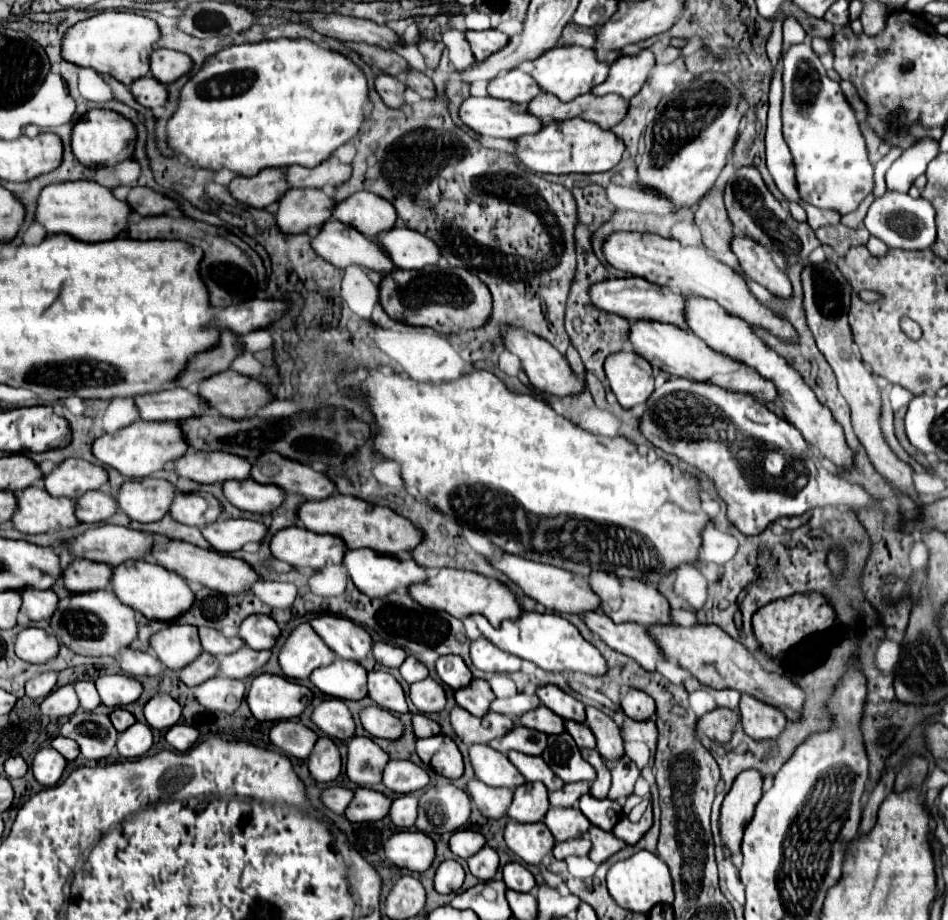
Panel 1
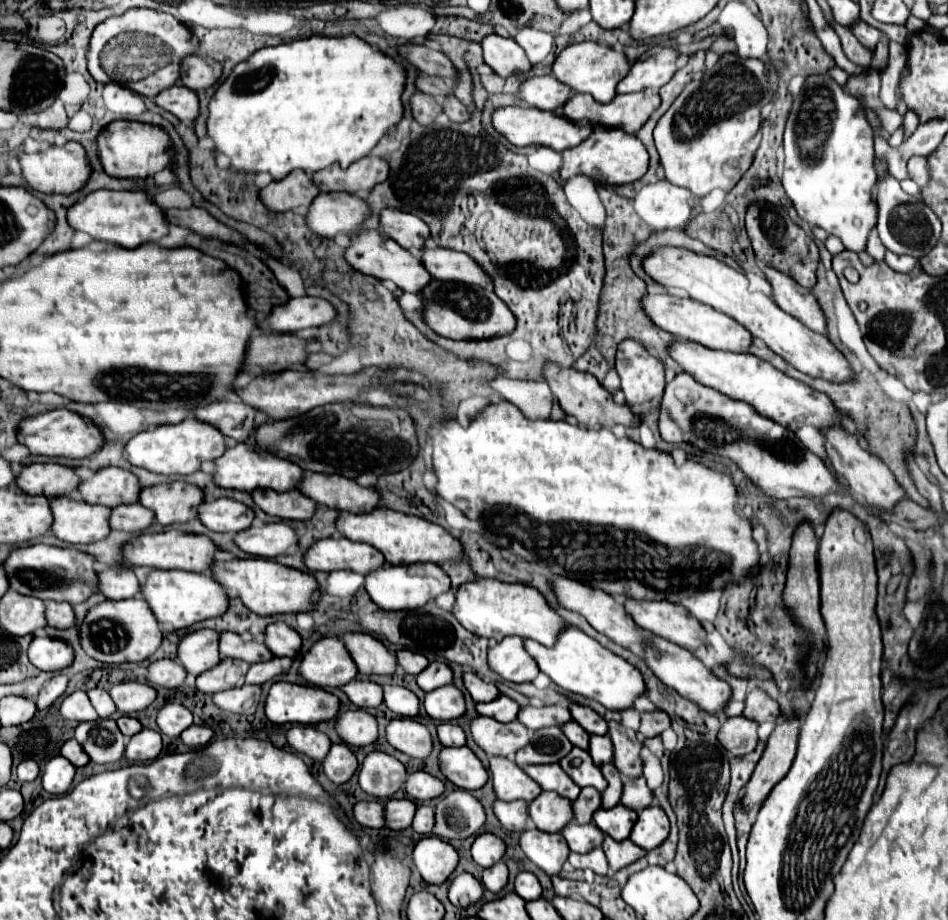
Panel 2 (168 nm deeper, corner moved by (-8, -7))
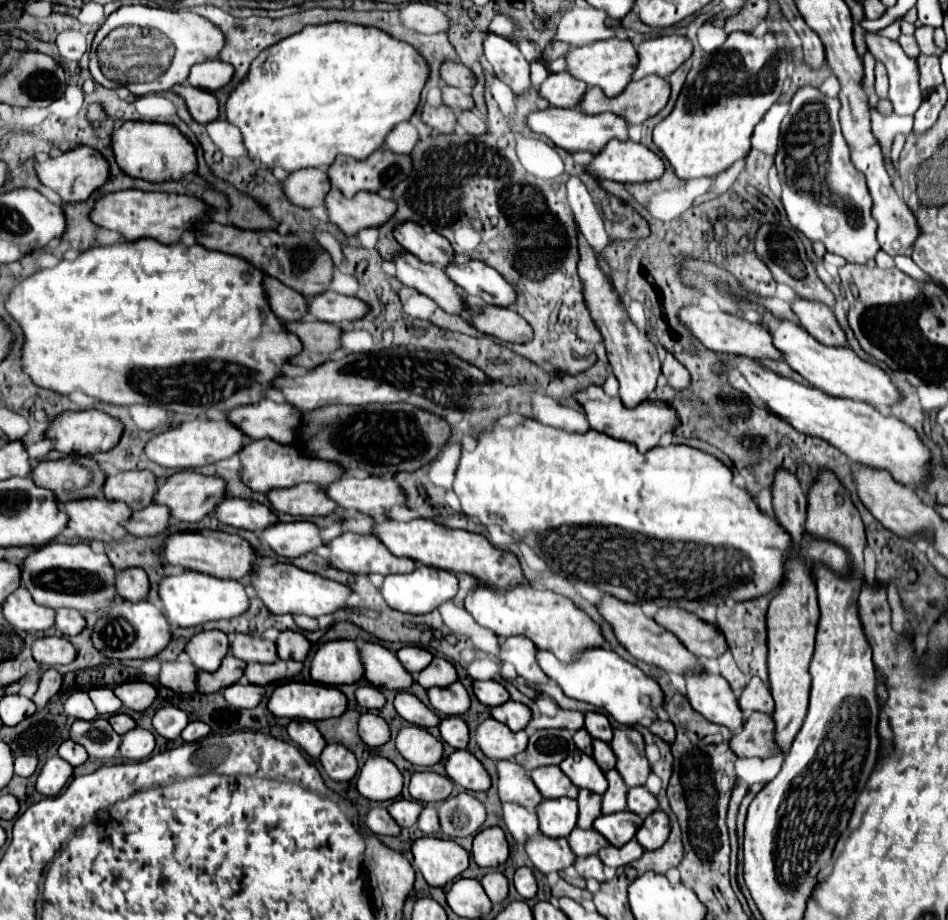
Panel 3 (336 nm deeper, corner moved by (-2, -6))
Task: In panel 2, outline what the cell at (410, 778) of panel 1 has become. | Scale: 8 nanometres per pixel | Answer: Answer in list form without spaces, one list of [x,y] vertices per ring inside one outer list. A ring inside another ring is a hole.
[[[417,771],[417,773],[409,775],[409,779],[405,783],[405,791],[415,801],[431,801],[431,799],[437,799],[439,795],[443,795],[445,783],[425,771]]]

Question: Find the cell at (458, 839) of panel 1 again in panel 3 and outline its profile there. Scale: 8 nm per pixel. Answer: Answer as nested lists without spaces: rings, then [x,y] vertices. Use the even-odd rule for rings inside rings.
[[[485,828],[473,838],[473,858],[483,868],[495,868],[509,858],[509,844],[501,828]]]

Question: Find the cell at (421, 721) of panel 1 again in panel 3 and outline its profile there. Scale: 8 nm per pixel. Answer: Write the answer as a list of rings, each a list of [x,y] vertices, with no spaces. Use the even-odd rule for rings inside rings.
[[[457,716],[443,718],[441,724],[439,724],[439,732],[441,732],[441,738],[449,746],[453,746],[453,748],[467,748],[469,728],[467,728],[467,724],[461,718],[457,718]]]

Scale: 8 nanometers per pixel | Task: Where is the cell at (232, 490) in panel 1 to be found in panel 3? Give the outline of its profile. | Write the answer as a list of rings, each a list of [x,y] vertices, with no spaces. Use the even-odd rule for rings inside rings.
[[[299,484],[295,488],[275,488],[265,492],[269,504],[277,512],[285,512],[291,516],[313,518],[313,516],[329,516],[335,508],[325,494],[319,494],[317,484]]]

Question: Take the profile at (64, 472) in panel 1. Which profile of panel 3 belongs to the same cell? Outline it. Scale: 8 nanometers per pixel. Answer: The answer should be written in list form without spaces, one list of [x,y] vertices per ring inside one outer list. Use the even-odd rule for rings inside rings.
[[[147,470],[117,472],[113,476],[107,476],[103,484],[103,496],[115,502],[123,502],[131,510],[139,510],[151,504],[155,486],[155,476]]]

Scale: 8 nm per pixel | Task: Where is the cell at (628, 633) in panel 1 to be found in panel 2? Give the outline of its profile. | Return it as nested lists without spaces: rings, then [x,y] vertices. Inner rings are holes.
[[[655,635],[643,649],[645,649],[645,663],[667,687],[675,689],[681,697],[697,703],[705,713],[725,715],[725,707],[731,699],[731,687],[723,679],[715,677],[691,651]]]

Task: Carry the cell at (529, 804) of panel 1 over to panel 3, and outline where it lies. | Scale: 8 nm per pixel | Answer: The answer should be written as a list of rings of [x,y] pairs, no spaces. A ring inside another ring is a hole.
[[[571,798],[543,800],[537,806],[539,830],[551,838],[569,836],[577,822],[577,802]]]

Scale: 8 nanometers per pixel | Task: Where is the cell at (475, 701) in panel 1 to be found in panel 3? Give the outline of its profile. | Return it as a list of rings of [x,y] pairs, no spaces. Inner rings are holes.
[[[505,702],[505,704],[499,704],[499,706],[493,706],[491,708],[491,716],[503,724],[507,724],[513,732],[517,730],[523,730],[531,718],[531,710],[521,704],[521,702]]]

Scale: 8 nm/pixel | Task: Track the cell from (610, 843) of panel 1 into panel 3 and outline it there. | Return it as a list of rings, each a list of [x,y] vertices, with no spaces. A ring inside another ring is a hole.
[[[635,840],[627,842],[627,844],[621,846],[621,848],[609,844],[609,846],[605,846],[605,848],[601,848],[601,850],[597,852],[597,856],[601,858],[601,862],[603,862],[605,866],[613,866],[613,868],[627,866],[629,862],[641,858],[641,854],[643,854],[643,848],[641,848],[639,842],[635,842]]]

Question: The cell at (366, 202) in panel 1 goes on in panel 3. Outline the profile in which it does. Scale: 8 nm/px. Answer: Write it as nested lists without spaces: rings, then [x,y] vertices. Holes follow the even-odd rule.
[[[401,222],[395,230],[393,230],[395,240],[401,244],[403,250],[411,252],[413,256],[417,256],[423,262],[429,264],[439,264],[441,268],[449,266],[453,260],[453,250],[451,244],[447,242],[447,238],[443,238],[437,232],[425,232],[423,226],[415,224],[415,222]]]

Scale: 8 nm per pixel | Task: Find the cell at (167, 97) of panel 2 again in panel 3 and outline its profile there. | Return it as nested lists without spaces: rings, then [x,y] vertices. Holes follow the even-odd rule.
[[[177,84],[173,88],[173,92],[183,98],[191,118],[197,120],[199,124],[207,124],[207,122],[217,118],[219,106],[217,106],[215,94],[211,94],[207,90],[201,90],[201,88],[193,88],[189,84]]]

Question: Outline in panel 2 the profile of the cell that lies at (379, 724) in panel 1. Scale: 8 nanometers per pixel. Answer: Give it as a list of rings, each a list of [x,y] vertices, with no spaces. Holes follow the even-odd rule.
[[[395,719],[387,727],[387,741],[409,757],[425,759],[433,751],[429,729],[415,719]]]

